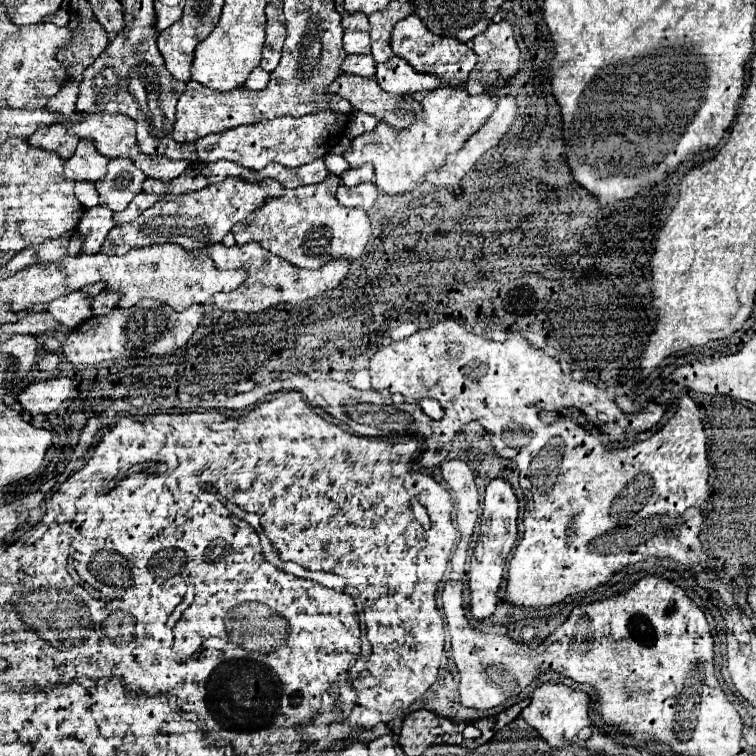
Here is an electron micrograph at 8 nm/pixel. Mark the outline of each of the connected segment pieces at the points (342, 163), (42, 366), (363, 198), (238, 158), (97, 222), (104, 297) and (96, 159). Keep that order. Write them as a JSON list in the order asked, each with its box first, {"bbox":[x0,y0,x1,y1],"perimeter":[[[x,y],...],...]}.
[{"bbox":[324,154,350,176],"perimeter":[[[334,154],[326,156],[326,158],[324,158],[324,162],[326,162],[326,168],[328,168],[332,174],[336,174],[336,176],[340,176],[344,170],[348,170],[348,168],[350,168],[350,166],[348,166],[348,162],[346,162],[342,156],[334,156]]]},{"bbox":[36,352,60,370],"perimeter":[[[48,352],[48,354],[44,354],[44,356],[38,360],[36,366],[38,366],[38,370],[54,370],[58,364],[60,364],[60,356]]]},{"bbox":[336,182,378,212],"perimeter":[[[364,182],[364,184],[358,184],[358,186],[354,186],[354,188],[340,186],[336,196],[338,196],[338,202],[340,202],[342,206],[362,208],[362,210],[370,212],[372,206],[376,204],[378,188],[376,188],[372,182]]]},{"bbox":[196,110,344,170],"perimeter":[[[320,110],[302,118],[274,118],[270,122],[241,125],[222,134],[210,134],[206,138],[196,140],[198,160],[204,164],[216,160],[230,160],[248,170],[262,170],[270,162],[278,162],[286,168],[298,168],[302,164],[322,158],[334,144],[334,136],[340,134],[342,124],[344,118],[336,116],[336,112]]]},{"bbox":[76,206,114,254],"perimeter":[[[100,206],[86,208],[76,228],[84,236],[84,248],[80,250],[80,254],[100,254],[100,248],[112,228],[114,228],[112,210]]]},{"bbox":[94,290,120,316],"perimeter":[[[102,290],[96,298],[94,298],[94,302],[96,302],[96,310],[94,310],[94,316],[104,316],[104,314],[108,314],[108,312],[112,312],[114,308],[118,308],[118,300],[120,300],[120,294],[118,292],[106,292],[106,290]]]},{"bbox":[64,138,110,182],"perimeter":[[[82,138],[78,142],[76,154],[70,160],[66,160],[66,164],[64,164],[64,176],[70,178],[70,180],[96,182],[106,174],[108,162],[110,160],[96,150],[92,140]]]}]

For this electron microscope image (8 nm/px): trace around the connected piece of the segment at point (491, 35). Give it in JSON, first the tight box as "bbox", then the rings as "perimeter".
{"bbox":[466,20,518,94],"perimeter":[[[508,20],[490,24],[486,32],[472,38],[472,50],[478,56],[478,68],[470,72],[466,92],[480,94],[496,88],[498,78],[510,80],[518,72],[518,44]]]}

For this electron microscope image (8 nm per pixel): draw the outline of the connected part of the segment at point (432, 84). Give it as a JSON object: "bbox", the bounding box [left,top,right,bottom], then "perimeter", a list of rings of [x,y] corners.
{"bbox":[376,56,442,94],"perimeter":[[[394,56],[392,60],[380,62],[376,66],[376,82],[382,90],[390,94],[414,94],[414,92],[430,92],[440,88],[442,82],[438,76],[416,72],[406,60]]]}

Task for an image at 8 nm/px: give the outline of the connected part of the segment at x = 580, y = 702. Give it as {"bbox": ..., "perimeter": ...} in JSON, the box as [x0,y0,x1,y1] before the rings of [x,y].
{"bbox":[522,684,592,748],"perimeter":[[[544,684],[538,686],[530,698],[530,704],[522,710],[522,718],[524,722],[534,728],[538,732],[540,738],[544,738],[550,748],[562,748],[564,742],[572,742],[578,744],[578,732],[582,728],[592,726],[590,718],[588,718],[588,706],[590,706],[590,698],[584,692],[572,690],[568,686],[562,684]]]}

